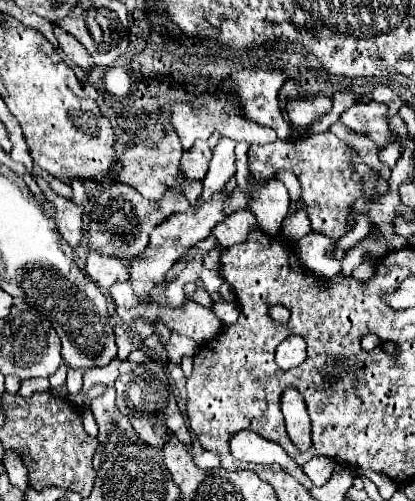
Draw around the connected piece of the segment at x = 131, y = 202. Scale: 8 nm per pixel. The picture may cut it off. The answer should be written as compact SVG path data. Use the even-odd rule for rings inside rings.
M111 183L101 191L93 205L93 211L89 213L89 251L119 259L131 259L147 247L149 233L155 229L155 225L159 225L173 213L187 211L187 207L191 207L191 203L185 199L181 187L171 189L171 193L167 193L167 197L161 197L159 201L151 201L125 183Z

